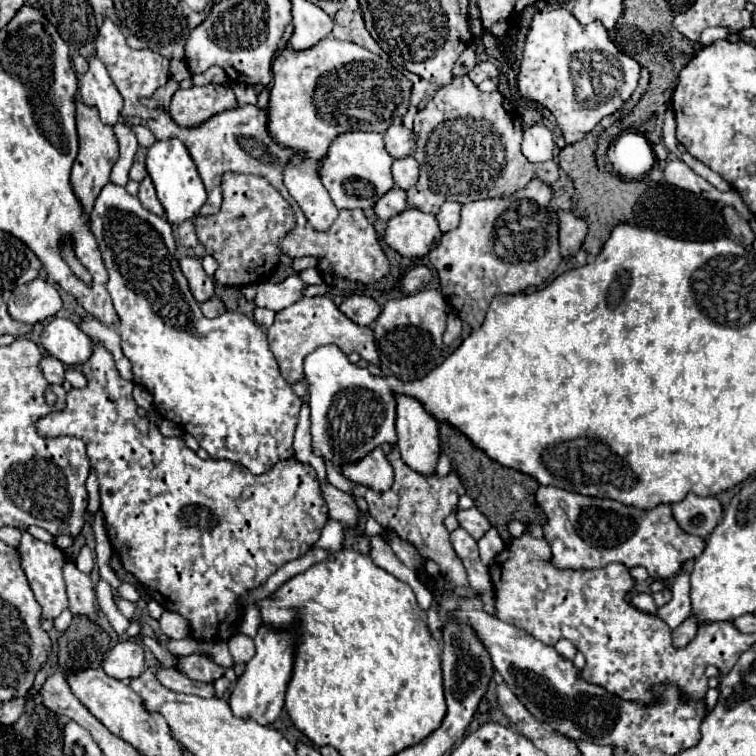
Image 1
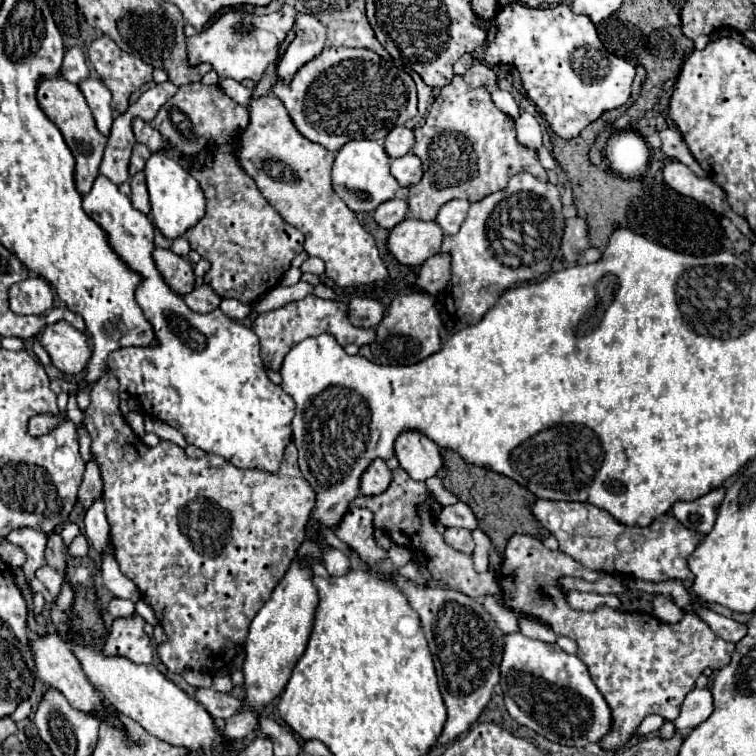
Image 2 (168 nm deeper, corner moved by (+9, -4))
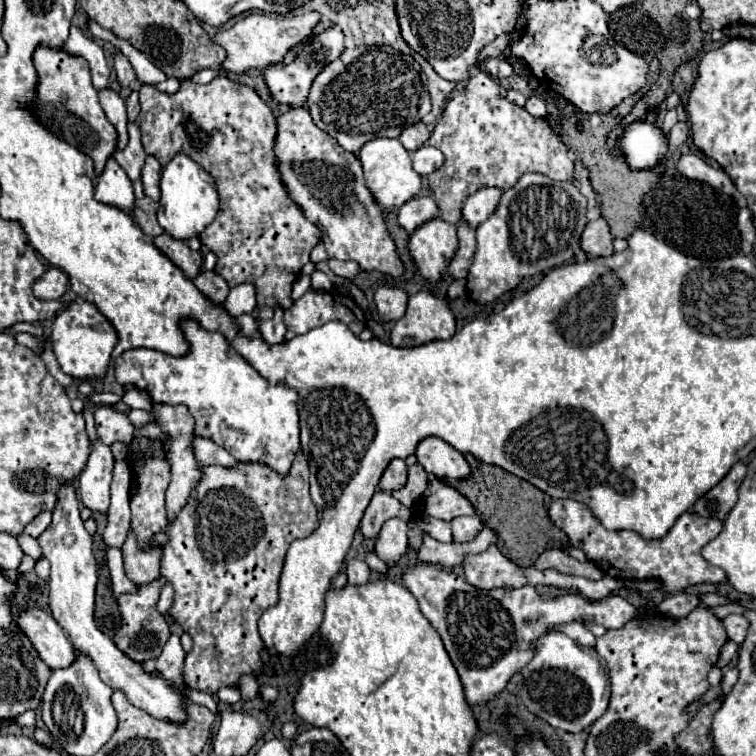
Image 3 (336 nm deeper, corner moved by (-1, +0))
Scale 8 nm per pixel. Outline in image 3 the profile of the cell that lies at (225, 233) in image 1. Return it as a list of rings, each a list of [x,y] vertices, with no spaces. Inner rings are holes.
[[[223,73],[207,85],[181,81],[179,91],[173,95],[161,93],[153,85],[141,85],[139,103],[141,113],[137,117],[137,125],[141,127],[145,151],[149,155],[155,155],[161,165],[167,165],[177,153],[183,153],[197,161],[215,179],[221,197],[219,213],[215,221],[207,225],[205,231],[199,235],[201,243],[217,255],[215,271],[225,277],[229,287],[253,283],[257,287],[259,305],[277,305],[283,311],[291,307],[291,287],[297,281],[303,265],[309,261],[309,253],[313,251],[313,247],[321,243],[321,231],[303,215],[301,207],[289,197],[289,191],[281,181],[277,159],[273,153],[277,119],[271,107],[255,93],[255,89],[237,83]]]

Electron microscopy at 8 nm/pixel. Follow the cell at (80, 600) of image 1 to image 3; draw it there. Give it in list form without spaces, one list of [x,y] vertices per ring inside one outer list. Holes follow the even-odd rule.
[[[19,535],[17,537],[17,541],[19,541],[19,545],[21,545],[21,549],[29,555],[29,557],[33,557],[33,559],[39,559],[39,557],[43,557],[43,553],[41,553],[41,547],[39,547],[39,543],[35,541],[35,537],[31,537],[31,535]]]

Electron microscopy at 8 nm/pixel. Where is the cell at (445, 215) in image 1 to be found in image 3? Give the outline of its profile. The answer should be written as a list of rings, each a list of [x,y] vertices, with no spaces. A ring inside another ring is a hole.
[[[485,187],[479,189],[477,193],[473,193],[463,207],[463,221],[467,221],[469,225],[477,227],[479,223],[487,221],[489,215],[495,211],[495,207],[499,205],[499,195],[503,191],[499,187]]]

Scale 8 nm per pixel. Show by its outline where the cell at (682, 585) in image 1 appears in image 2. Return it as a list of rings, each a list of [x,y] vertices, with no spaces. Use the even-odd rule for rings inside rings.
[[[691,605],[691,607],[685,609],[685,611],[693,611],[695,615],[701,615],[701,619],[705,619],[705,623],[709,623],[709,627],[711,627],[719,637],[723,637],[725,641],[737,643],[737,641],[741,641],[741,639],[747,635],[747,625],[737,623],[737,621],[733,621],[733,619],[729,619],[729,617],[723,617],[723,615],[715,613],[715,611],[711,611],[709,607],[695,607],[695,605]]]

